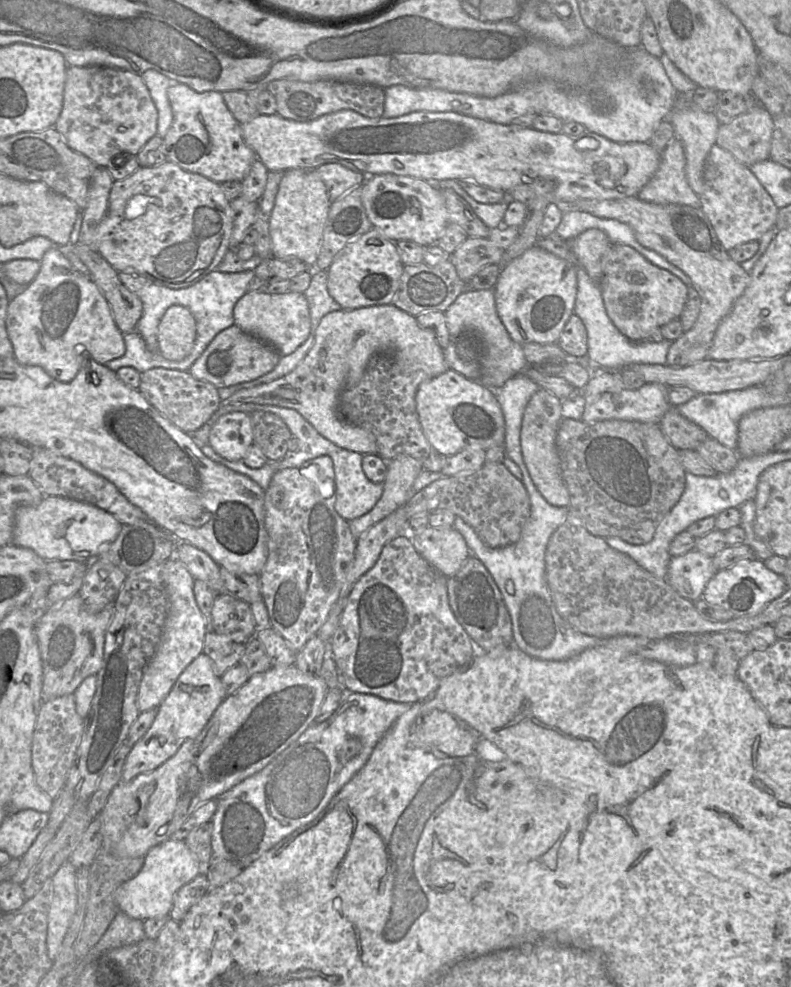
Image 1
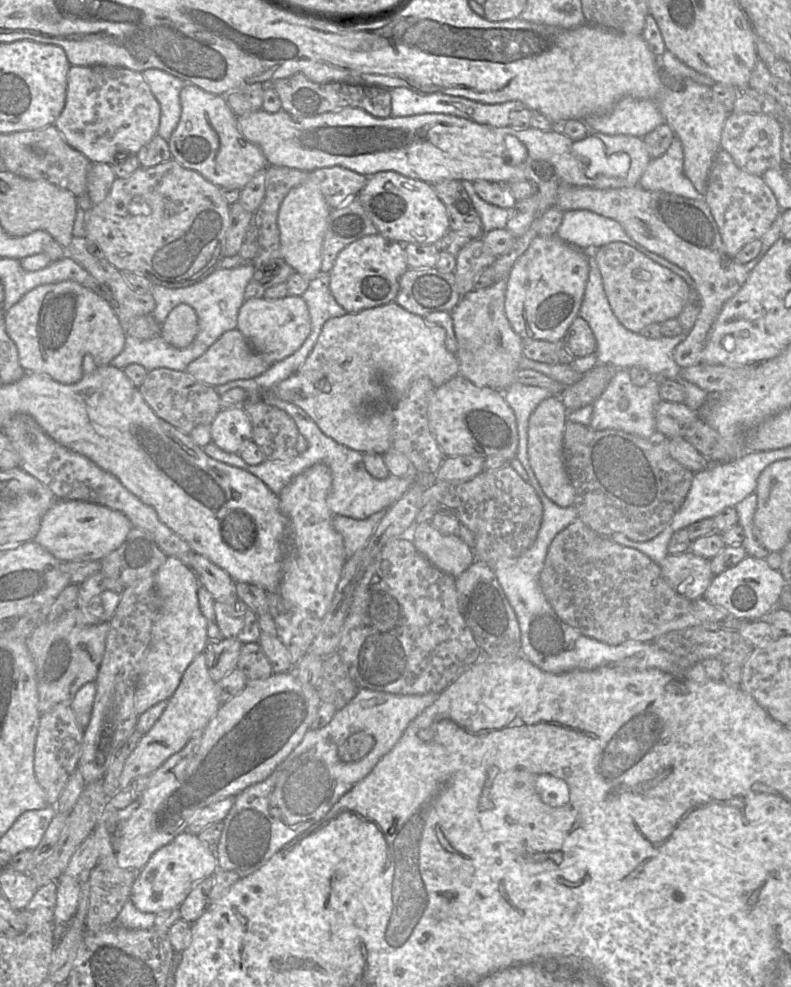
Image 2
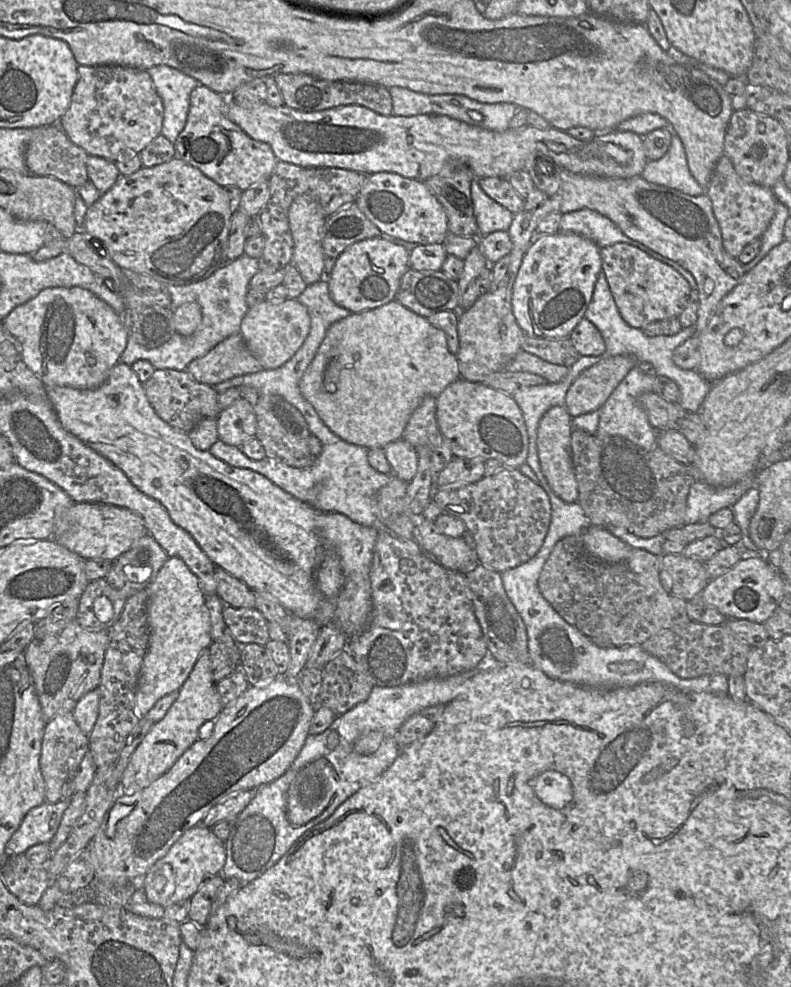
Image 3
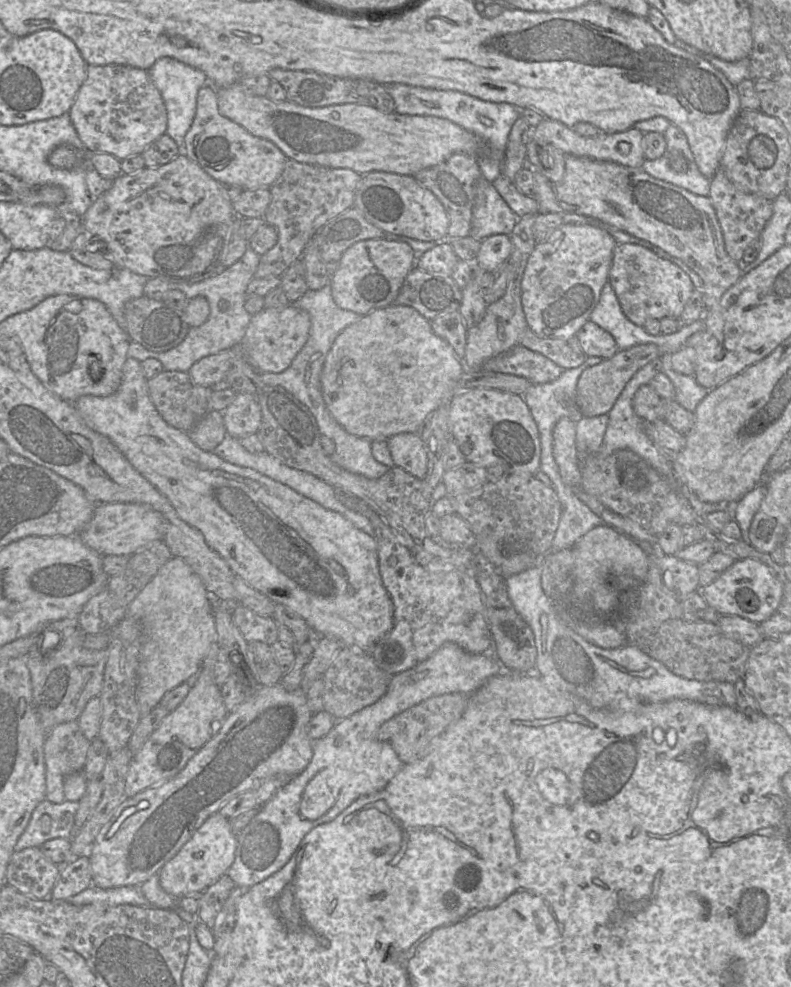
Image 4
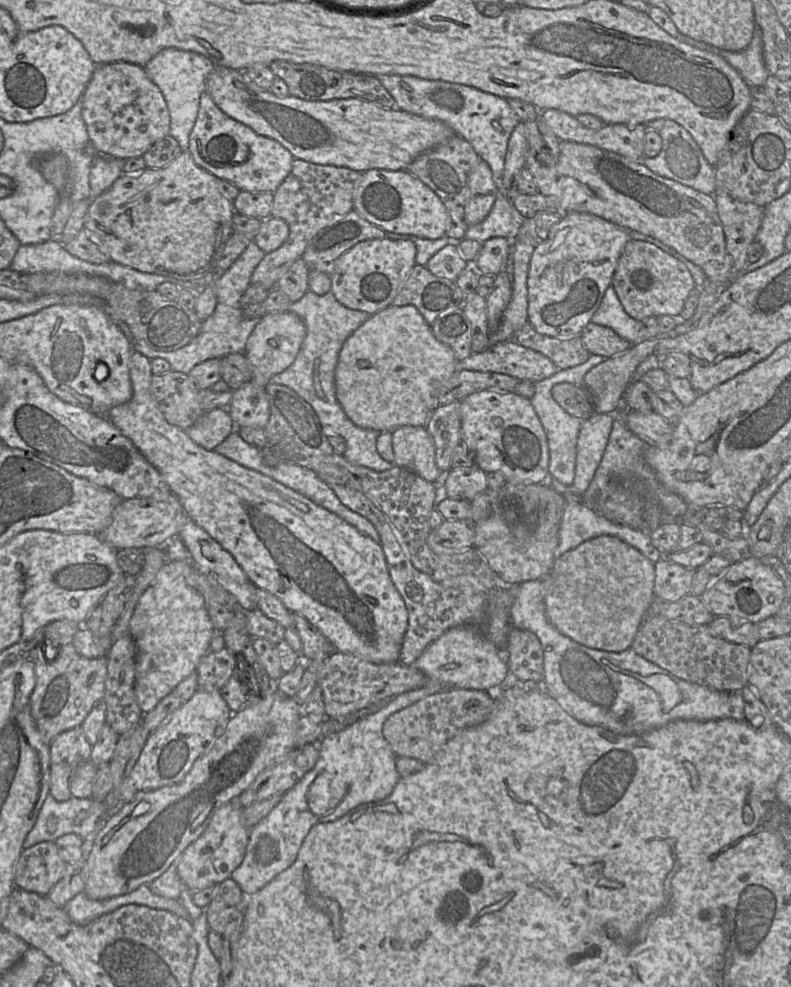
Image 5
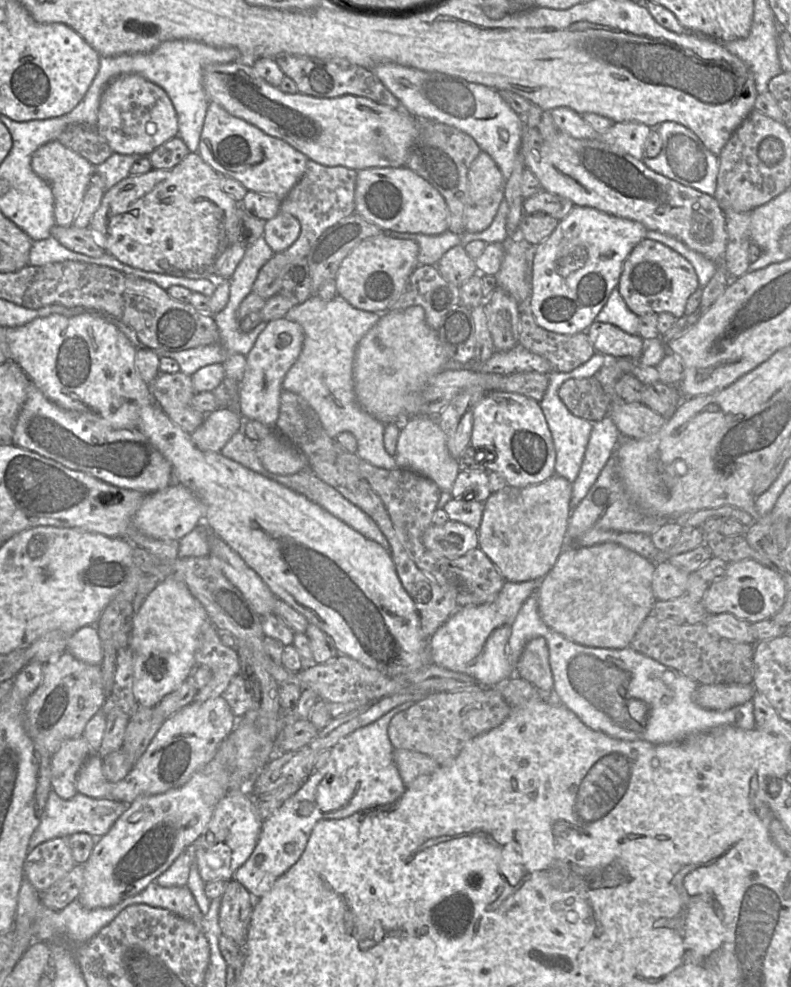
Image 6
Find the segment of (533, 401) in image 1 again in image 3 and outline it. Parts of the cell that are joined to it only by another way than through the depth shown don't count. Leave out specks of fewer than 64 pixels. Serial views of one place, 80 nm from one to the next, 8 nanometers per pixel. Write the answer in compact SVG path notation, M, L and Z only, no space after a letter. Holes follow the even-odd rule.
M564 406L551 407L537 427L537 453L540 468L552 491L564 502L577 502L578 488L571 458L572 417Z

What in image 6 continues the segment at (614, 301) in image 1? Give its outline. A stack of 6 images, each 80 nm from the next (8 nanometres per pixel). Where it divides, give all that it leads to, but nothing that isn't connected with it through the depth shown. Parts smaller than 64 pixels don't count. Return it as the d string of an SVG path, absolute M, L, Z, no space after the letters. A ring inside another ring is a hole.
M647 238L640 241L626 258L617 286L628 308L638 317L668 312L676 319L684 316L688 298L699 287L695 269L686 258Z

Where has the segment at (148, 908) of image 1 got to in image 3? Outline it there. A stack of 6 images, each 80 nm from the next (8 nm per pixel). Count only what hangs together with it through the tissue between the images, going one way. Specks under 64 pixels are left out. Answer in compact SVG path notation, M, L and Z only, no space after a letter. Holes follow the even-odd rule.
M199 824L187 830L138 882L149 902L167 908L189 900L206 879L221 875L225 862L225 843L214 835L211 828Z

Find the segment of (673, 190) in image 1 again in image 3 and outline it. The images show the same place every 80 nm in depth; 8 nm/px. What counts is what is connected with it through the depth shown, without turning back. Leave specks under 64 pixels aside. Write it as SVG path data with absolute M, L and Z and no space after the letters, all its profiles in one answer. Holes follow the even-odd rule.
M673 133L668 151L658 160L648 161L642 174L646 181L678 190L690 196L705 194L705 189L691 175L684 146Z

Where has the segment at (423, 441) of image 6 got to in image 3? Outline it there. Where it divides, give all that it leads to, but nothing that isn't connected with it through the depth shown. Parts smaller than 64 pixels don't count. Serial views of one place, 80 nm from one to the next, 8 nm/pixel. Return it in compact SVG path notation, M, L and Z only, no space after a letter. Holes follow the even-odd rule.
M402 438L387 444L383 449L392 469L391 474L404 482L411 481L418 465L416 450Z

